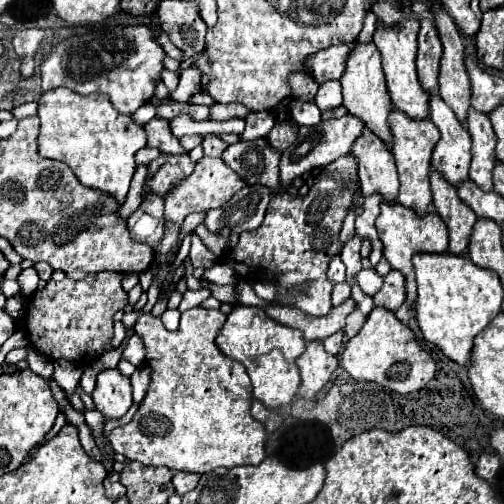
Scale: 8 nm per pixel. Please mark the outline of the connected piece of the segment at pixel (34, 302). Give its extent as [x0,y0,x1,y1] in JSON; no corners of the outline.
[26,274,126,364]

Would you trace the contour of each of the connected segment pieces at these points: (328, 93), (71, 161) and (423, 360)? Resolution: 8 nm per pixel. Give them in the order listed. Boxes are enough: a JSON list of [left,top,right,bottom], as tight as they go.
[[314,80,342,112],[38,88,146,204],[342,308,436,394]]

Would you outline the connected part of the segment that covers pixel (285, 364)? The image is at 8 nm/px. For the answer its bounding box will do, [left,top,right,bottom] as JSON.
[216,306,306,408]

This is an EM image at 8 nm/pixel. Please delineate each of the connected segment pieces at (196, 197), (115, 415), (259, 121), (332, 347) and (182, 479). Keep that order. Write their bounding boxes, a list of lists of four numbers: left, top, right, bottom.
[[156,156,248,264],[92,370,132,420],[242,112,274,140],[323,331,344,355],[172,472,200,496]]

